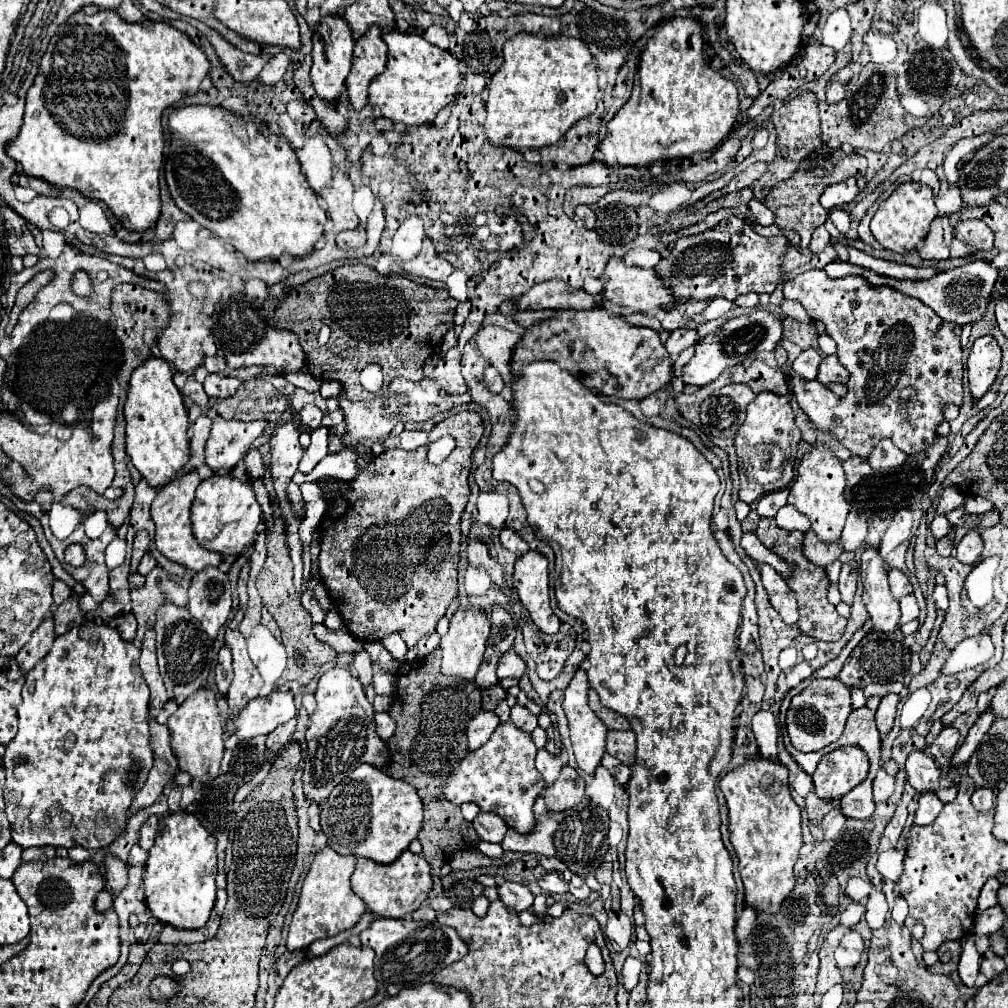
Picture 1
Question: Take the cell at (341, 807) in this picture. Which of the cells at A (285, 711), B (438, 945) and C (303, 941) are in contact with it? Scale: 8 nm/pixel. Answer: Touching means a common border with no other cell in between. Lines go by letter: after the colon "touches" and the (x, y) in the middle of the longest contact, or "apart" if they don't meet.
A: apart
B: apart
C: touches (340, 853)

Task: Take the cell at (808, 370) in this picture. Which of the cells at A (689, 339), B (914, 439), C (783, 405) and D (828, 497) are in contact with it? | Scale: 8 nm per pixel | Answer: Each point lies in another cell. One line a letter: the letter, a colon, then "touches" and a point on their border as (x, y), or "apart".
A: apart
B: touches (802, 378)
C: apart
D: apart

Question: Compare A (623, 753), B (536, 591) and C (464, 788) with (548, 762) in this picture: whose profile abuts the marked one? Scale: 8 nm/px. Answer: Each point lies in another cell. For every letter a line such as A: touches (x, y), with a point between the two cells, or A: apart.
A: apart
B: apart
C: touches (537, 769)

